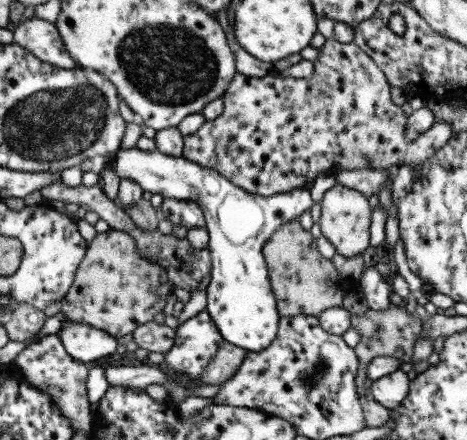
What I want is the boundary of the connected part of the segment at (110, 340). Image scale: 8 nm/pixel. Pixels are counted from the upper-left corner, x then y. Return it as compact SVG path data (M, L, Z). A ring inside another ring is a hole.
M66 323L58 335L66 352L89 365L104 356L116 353L118 338L86 323Z

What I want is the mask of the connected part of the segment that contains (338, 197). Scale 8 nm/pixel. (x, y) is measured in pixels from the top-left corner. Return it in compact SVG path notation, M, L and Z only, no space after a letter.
M336 183L324 193L319 203L321 206L319 220L321 234L336 247L338 254L354 258L354 256L364 256L370 252L371 212L373 210L370 209L368 196L358 190Z

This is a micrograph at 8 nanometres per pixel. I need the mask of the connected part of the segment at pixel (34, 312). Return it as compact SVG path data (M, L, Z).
M18 303L3 324L9 336L14 342L25 342L32 339L44 326L47 316L43 310L38 310L30 304Z

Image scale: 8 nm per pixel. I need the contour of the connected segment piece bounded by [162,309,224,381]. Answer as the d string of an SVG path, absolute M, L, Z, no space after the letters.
M206 309L178 325L174 346L164 353L163 368L182 378L186 374L194 381L202 378L202 369L224 343L216 322Z

